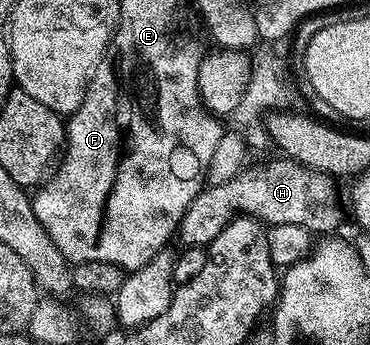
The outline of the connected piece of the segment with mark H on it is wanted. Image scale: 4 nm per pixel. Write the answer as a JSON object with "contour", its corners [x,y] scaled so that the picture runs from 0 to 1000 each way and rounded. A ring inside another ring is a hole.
{"contour":[[[759,458],[730,487],[654,493],[608,536],[568,536],[516,586],[495,620],[484,696],[514,719],[554,719],[614,655],[632,626],[681,626],[719,655],[805,649],[849,678],[900,678],[922,649],[922,591],[911,583],[911,533],[903,513],[849,487]]]}

